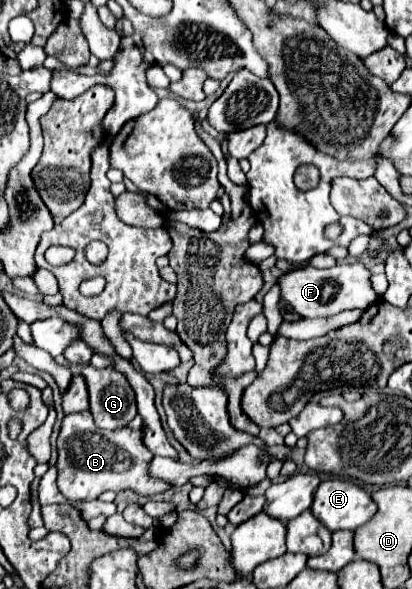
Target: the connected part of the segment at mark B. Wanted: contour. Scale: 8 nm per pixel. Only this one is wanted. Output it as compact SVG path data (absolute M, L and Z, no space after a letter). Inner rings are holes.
M89 410L67 414L61 424L61 432L57 438L57 468L59 478L57 486L61 494L75 502L75 500L95 500L101 492L123 492L133 490L137 496L153 496L169 490L171 486L165 480L155 480L147 476L147 464L151 462L153 454L143 444L141 430L131 430L123 426L119 430L101 430L95 426L93 416Z

